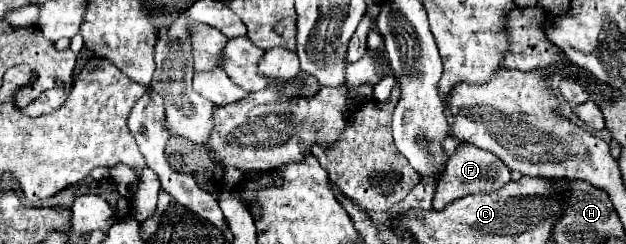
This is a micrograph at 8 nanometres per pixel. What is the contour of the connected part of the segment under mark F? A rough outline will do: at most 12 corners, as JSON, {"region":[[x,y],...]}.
{"region":[[462,144],[438,178],[434,208],[512,180],[494,154]]}

